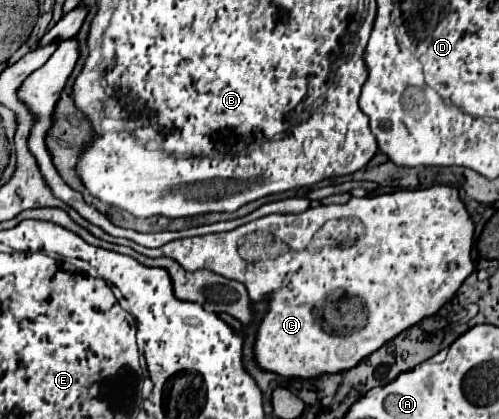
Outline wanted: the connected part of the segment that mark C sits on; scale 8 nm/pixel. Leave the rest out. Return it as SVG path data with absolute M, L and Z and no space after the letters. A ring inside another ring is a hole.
M431 186L423 190L399 190L391 194L351 198L349 204L317 206L301 214L269 214L229 232L181 238L155 250L137 244L129 246L151 258L171 256L183 266L195 264L195 270L211 270L225 278L233 278L245 285L253 303L262 301L262 296L269 300L269 310L259 326L255 342L255 358L259 366L277 372L283 378L317 378L323 372L335 374L357 366L399 332L417 324L425 316L435 314L447 300L451 300L463 280L473 272L473 230L473 220L469 218L457 188ZM331 222L337 222L339 226L335 224L329 232L321 232L325 230L325 224ZM346 295L356 296L365 304L367 324L363 328L354 330L349 329L349 325L328 322L331 316L349 314Z

